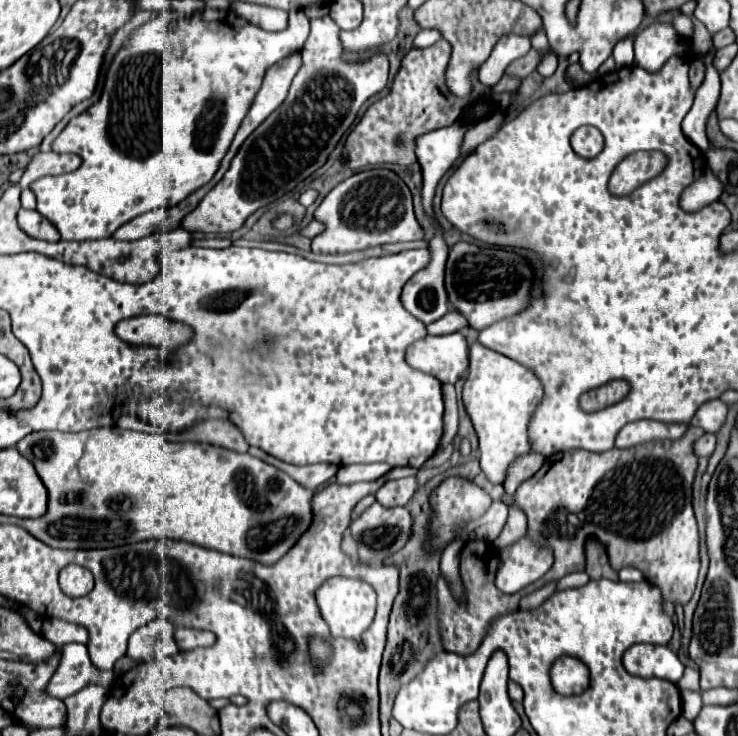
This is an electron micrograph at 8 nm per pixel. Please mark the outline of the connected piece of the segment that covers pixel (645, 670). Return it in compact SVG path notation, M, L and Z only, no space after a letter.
M634 644L624 654L624 668L634 676L667 679L677 683L684 674L684 664L668 646Z

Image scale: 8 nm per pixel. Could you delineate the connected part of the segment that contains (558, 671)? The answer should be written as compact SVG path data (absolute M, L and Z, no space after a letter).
M564 656L556 660L550 676L552 676L552 684L556 692L566 694L566 696L582 694L590 682L586 664L582 664L578 658L572 658L572 656Z

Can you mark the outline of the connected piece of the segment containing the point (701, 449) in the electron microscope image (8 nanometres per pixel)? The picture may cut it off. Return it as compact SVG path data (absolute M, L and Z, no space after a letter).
M706 432L704 436L700 436L700 440L696 440L696 446L694 446L696 456L698 456L698 458L702 458L702 456L710 456L712 450L714 450L714 444L716 444L716 438L714 438L712 434Z

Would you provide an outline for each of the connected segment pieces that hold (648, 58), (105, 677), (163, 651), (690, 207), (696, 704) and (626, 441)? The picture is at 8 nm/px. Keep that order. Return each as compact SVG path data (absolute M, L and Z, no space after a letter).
M652 22L648 28L636 34L634 52L634 64L648 72L660 70L670 56L692 54L690 44L684 42L672 26L662 22Z
M66 644L62 650L62 660L48 684L48 694L64 700L66 696L82 690L88 686L88 682L100 684L104 688L110 688L114 682L114 672L100 672L88 656L88 650L84 644Z
M162 616L138 628L128 642L128 656L134 660L146 660L150 656L162 658L178 652L180 648L174 640L174 626L168 618Z
M706 172L698 182L690 184L682 198L680 198L680 206L686 212L696 212L708 204L712 204L714 200L718 200L722 194L722 184L714 178L712 172Z
M684 690L682 692L682 716L694 720L702 708L702 694L694 690Z
M640 420L630 422L620 430L616 436L616 448L632 448L636 444L648 442L648 440L676 440L686 432L688 424L664 424L656 420Z

